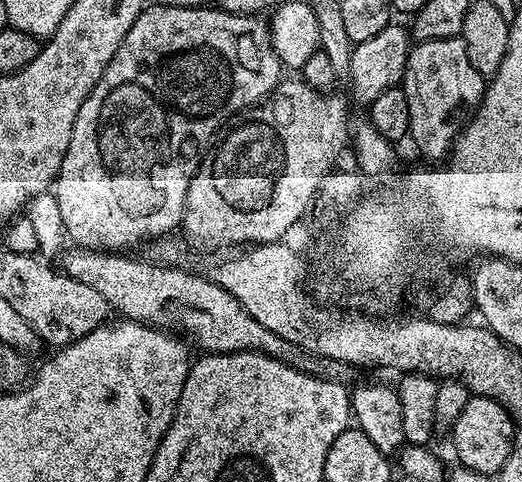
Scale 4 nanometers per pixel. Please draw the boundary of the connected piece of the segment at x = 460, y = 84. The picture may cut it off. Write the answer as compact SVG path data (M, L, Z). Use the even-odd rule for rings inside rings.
M457 36L416 42L408 52L402 88L410 104L410 142L426 157L444 160L466 121L466 115L475 111L484 98L486 80L480 75L478 68L470 64L464 39Z

